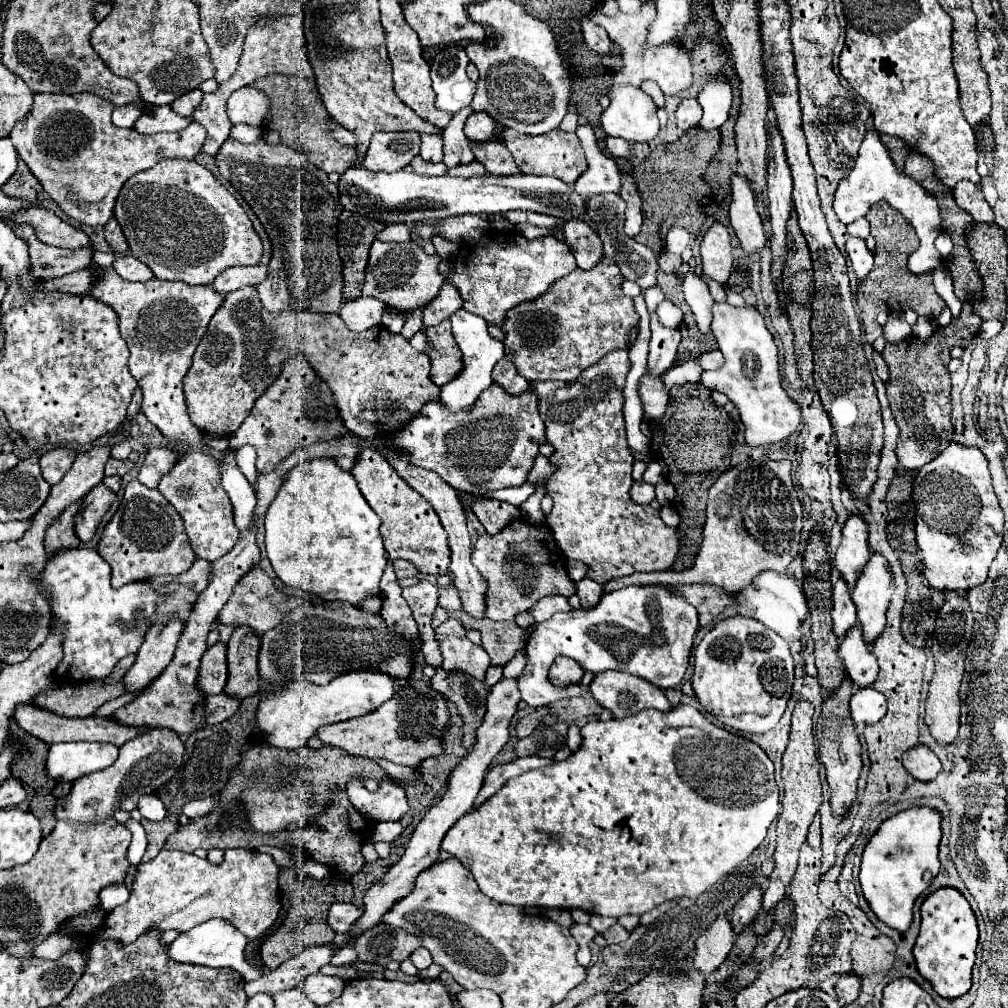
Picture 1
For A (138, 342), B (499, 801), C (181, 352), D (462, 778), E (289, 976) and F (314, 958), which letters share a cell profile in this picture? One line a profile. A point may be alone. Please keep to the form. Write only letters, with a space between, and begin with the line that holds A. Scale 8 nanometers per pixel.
A C
B
D
E F

